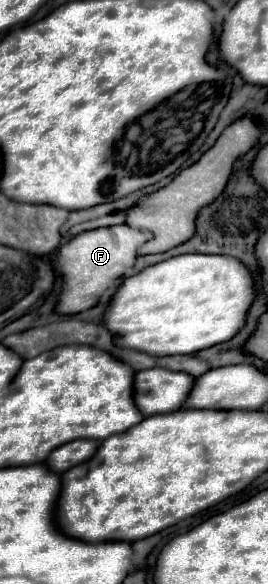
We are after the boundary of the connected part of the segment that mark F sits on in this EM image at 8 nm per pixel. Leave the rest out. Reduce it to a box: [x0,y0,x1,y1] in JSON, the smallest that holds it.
[54,224,152,314]

